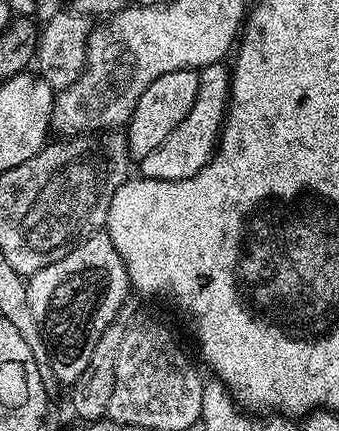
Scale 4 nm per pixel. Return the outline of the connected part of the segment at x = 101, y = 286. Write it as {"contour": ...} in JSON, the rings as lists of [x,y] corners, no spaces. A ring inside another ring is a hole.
{"contour":[[[107,230],[97,231],[88,239],[83,239],[66,257],[46,265],[38,273],[34,273],[27,280],[28,303],[34,321],[40,326],[41,335],[49,349],[50,365],[59,382],[71,385],[78,377],[82,377],[82,369],[90,361],[90,353],[94,353],[94,345],[98,345],[98,337],[120,314],[120,307],[130,295],[130,284],[126,265],[114,249],[114,241],[110,241]]]}

